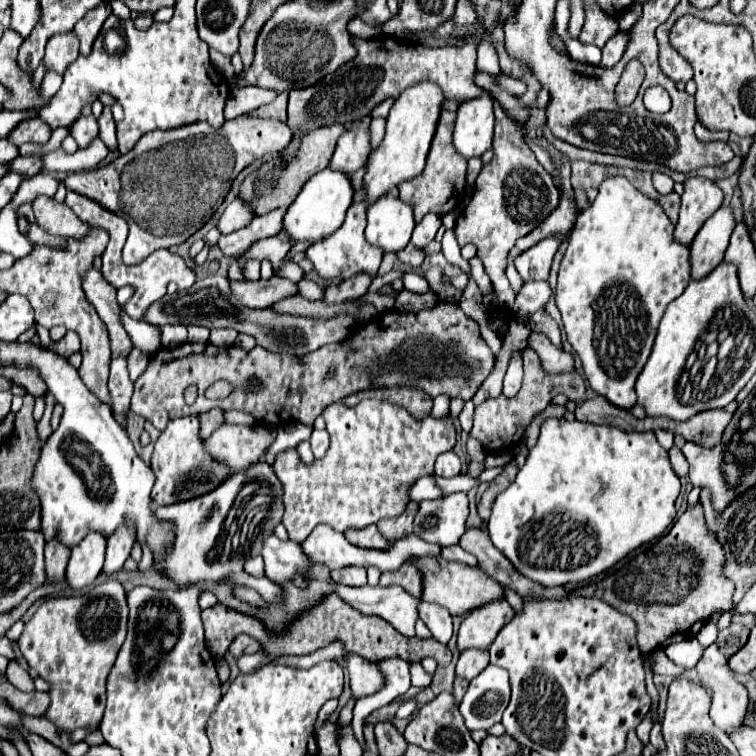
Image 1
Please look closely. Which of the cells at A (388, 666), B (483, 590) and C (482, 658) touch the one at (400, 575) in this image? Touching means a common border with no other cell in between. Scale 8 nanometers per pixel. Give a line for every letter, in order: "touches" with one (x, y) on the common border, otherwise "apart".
A: apart
B: touches (419, 576)
C: apart

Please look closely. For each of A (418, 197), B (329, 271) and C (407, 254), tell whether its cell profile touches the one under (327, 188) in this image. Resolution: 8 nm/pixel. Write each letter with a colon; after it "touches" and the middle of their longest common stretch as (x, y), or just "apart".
A: apart
B: touches (338, 228)
C: apart

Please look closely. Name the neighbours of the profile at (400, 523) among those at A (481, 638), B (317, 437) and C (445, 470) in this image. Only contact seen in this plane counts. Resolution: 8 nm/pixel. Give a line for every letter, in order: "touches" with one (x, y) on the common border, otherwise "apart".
A: apart
B: apart
C: apart

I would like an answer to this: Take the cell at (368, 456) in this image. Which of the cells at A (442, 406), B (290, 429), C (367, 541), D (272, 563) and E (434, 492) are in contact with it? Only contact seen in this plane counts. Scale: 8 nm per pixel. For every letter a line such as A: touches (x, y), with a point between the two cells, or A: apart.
A: touches (438, 416)
B: touches (281, 451)
C: touches (360, 529)
D: touches (293, 541)
E: touches (414, 484)

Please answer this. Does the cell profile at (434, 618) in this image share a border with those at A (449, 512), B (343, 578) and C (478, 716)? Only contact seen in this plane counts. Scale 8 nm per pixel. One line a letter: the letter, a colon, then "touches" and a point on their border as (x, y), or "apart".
A: apart
B: apart
C: apart

